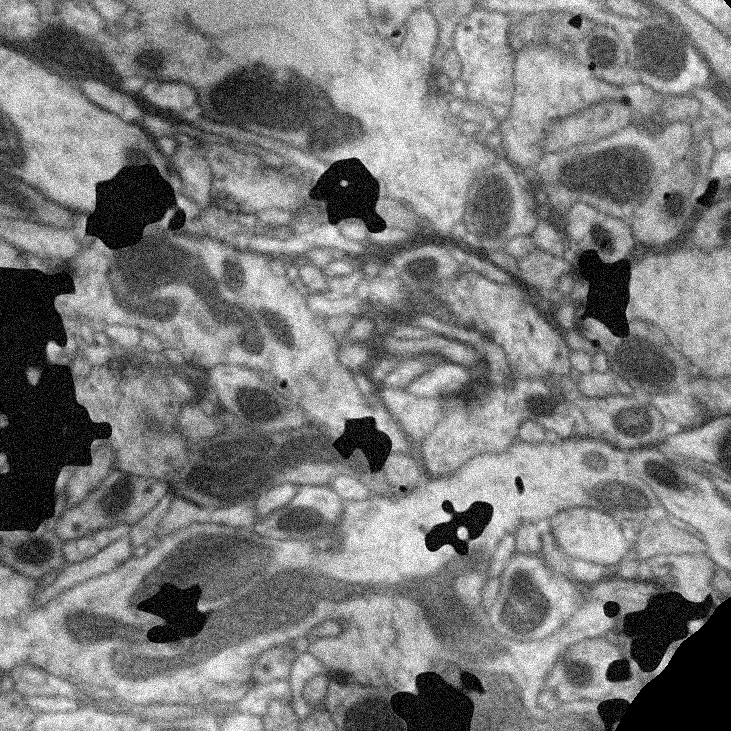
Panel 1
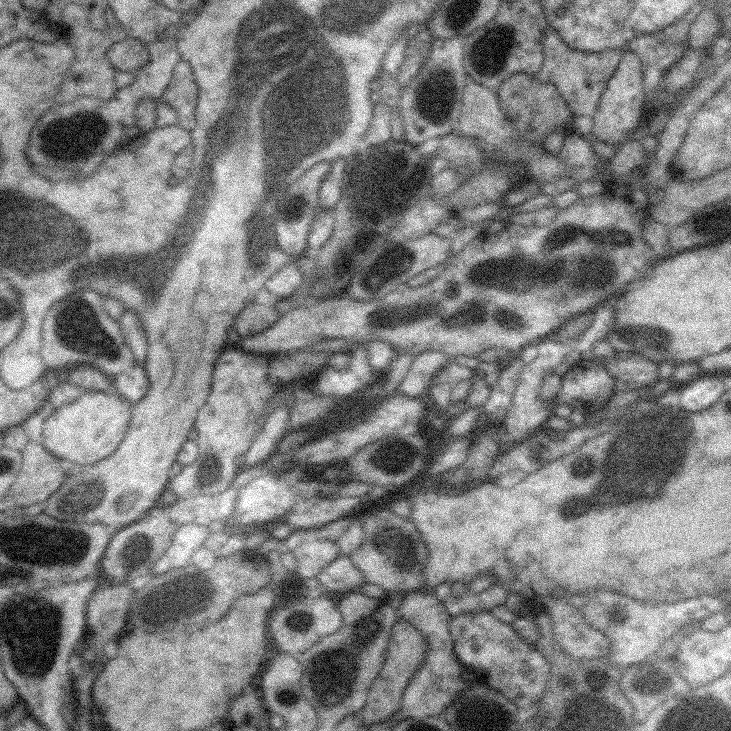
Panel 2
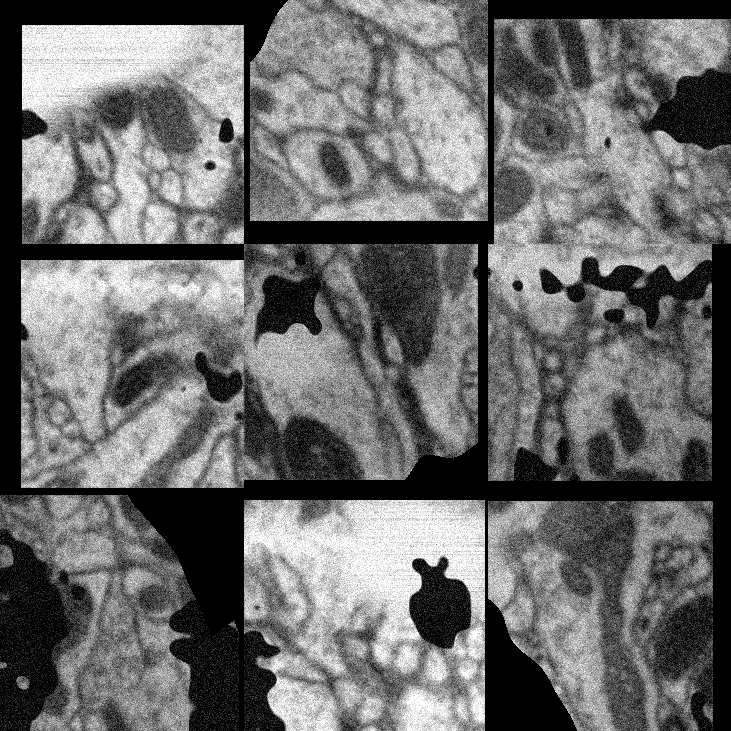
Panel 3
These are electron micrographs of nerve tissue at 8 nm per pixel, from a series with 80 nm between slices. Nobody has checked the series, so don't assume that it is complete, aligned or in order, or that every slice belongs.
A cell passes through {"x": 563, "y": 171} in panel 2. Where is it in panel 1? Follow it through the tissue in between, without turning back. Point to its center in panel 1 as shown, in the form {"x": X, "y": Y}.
{"x": 87, "y": 477}

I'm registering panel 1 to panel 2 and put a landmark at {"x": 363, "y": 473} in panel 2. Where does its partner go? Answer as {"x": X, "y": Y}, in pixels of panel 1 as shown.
{"x": 456, "y": 279}

